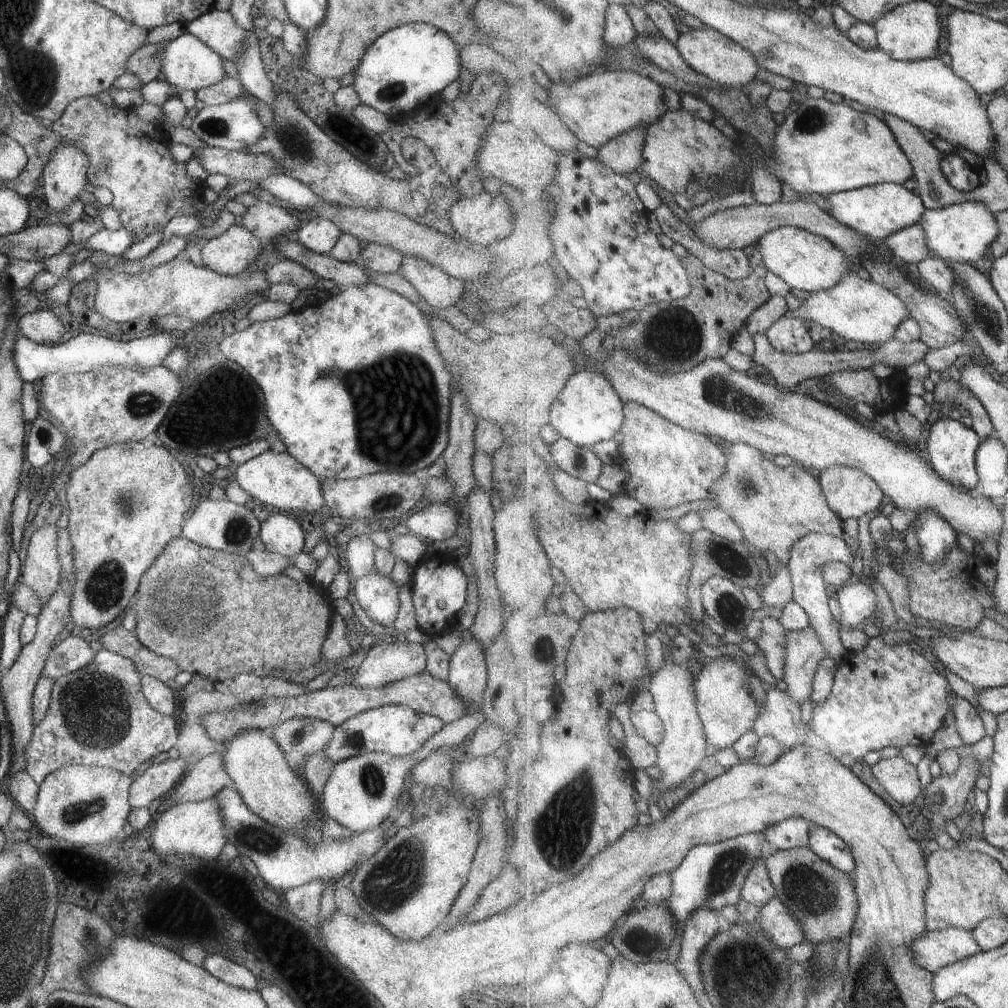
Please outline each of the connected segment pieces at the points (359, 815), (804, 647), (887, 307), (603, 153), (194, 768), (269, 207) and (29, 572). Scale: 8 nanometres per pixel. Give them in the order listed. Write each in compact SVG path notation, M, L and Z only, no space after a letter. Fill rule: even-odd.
M433 736L429 742L435 744L425 744L409 755L393 757L389 754L367 752L335 763L318 800L320 813L354 832L363 832L367 828L383 824L401 790L406 786L405 774L409 774L409 770L432 752L433 748L439 748L439 736Z
M813 626L803 632L787 630L784 689L799 706L812 700L815 674L821 662L828 658L827 650Z
M851 270L849 274L845 274L843 282L839 282L835 288L811 293L811 296L804 300L805 304L791 314L807 323L828 328L846 341L881 346L895 339L895 332L901 322L910 318L908 308L905 308L905 304L893 292L871 279L864 280L856 273Z
M637 126L598 150L598 158L617 174L639 171L648 126Z
M213 752L190 766L179 781L169 788L162 801L169 807L203 801L229 785L232 782L221 766L221 753Z
M255 202L243 212L241 226L262 242L279 238L279 234L292 235L299 226L300 217L291 216L288 210L266 202Z
M43 525L37 528L27 548L21 570L21 582L35 592L41 604L49 600L49 596L57 590L60 580L60 562L55 548L57 538L56 525Z

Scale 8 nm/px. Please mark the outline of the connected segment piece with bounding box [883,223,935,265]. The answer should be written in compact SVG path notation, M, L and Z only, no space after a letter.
M913 224L901 232L895 232L883 240L883 244L898 260L905 264L919 264L925 258L934 258L933 250L927 246L925 230L921 224Z

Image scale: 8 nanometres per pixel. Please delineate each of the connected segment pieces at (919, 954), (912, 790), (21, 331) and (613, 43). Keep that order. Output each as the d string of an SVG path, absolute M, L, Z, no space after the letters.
M957 928L928 931L927 936L911 944L911 950L915 962L932 974L945 966L984 952L972 931Z
M898 755L893 758L883 758L873 766L877 780L885 786L885 790L899 802L900 805L921 801L924 791L921 790L921 780L916 766Z
M39 309L33 313L25 313L21 317L17 317L18 334L44 345L45 341L57 343L59 338L67 330L67 321L53 315L50 311Z
M619 4L610 5L605 14L603 40L608 48L619 50L634 42L637 32L629 12Z

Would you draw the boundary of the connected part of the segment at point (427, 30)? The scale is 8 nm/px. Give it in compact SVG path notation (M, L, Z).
M408 23L385 30L367 46L357 68L352 71L351 86L360 104L384 114L387 118L393 118L399 112L409 112L426 104L433 96L440 94L447 84L458 79L459 72L461 72L459 48L451 42L447 34L429 24Z

